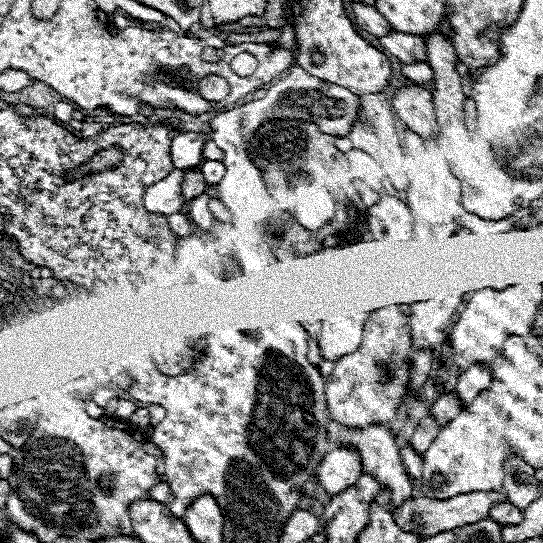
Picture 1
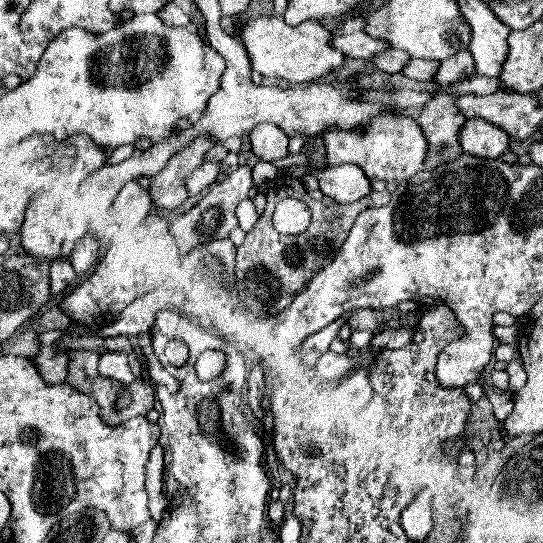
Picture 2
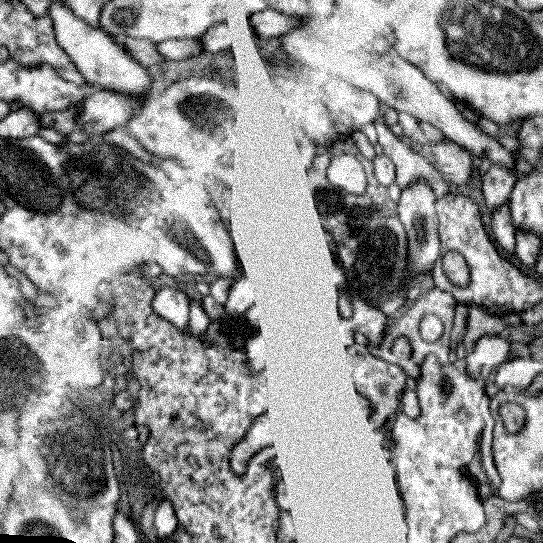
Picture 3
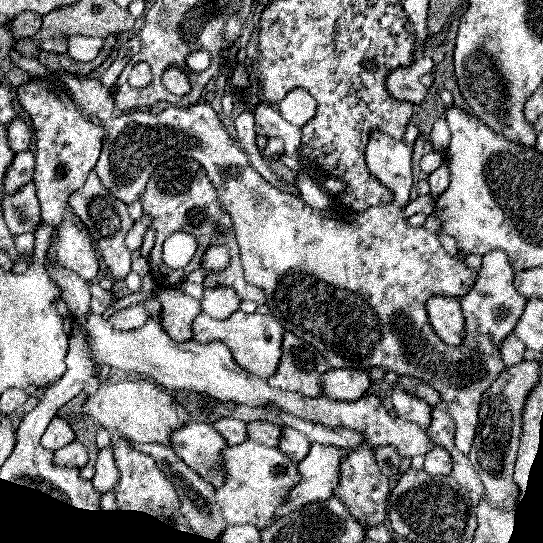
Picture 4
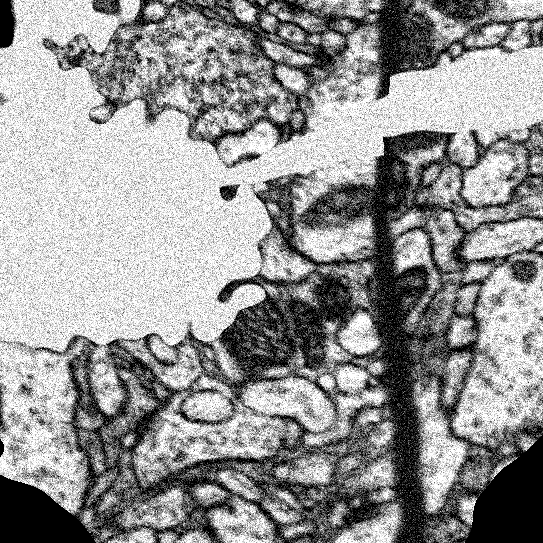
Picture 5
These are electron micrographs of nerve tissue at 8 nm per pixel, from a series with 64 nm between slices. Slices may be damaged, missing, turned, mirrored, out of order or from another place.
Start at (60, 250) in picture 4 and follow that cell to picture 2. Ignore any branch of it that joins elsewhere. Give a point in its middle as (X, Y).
(208, 173)

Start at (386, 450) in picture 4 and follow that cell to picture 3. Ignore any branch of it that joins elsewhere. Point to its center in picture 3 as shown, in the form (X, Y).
(0, 55)

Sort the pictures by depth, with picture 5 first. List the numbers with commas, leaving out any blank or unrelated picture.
5, 3, 1, 2, 4

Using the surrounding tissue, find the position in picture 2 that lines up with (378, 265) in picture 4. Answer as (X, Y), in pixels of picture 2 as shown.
(485, 267)

